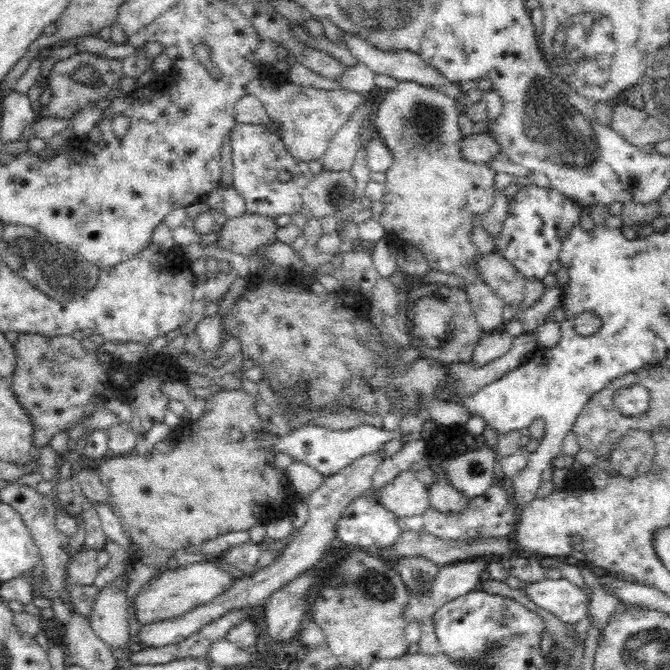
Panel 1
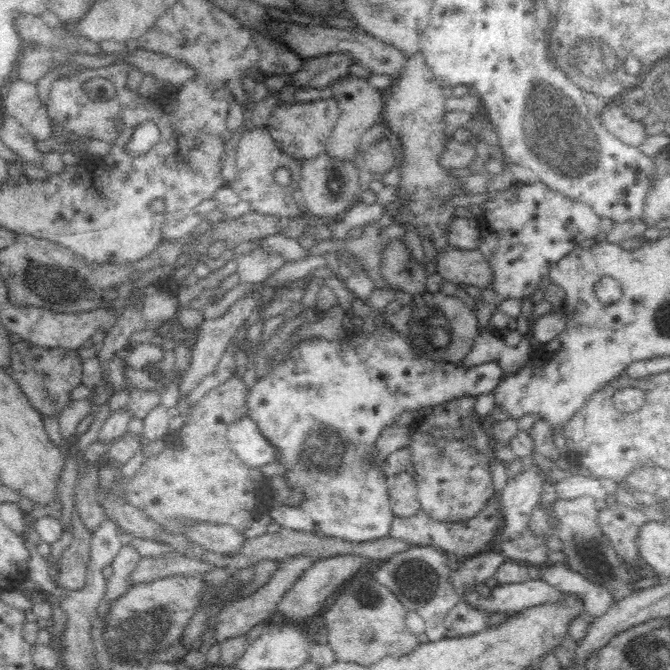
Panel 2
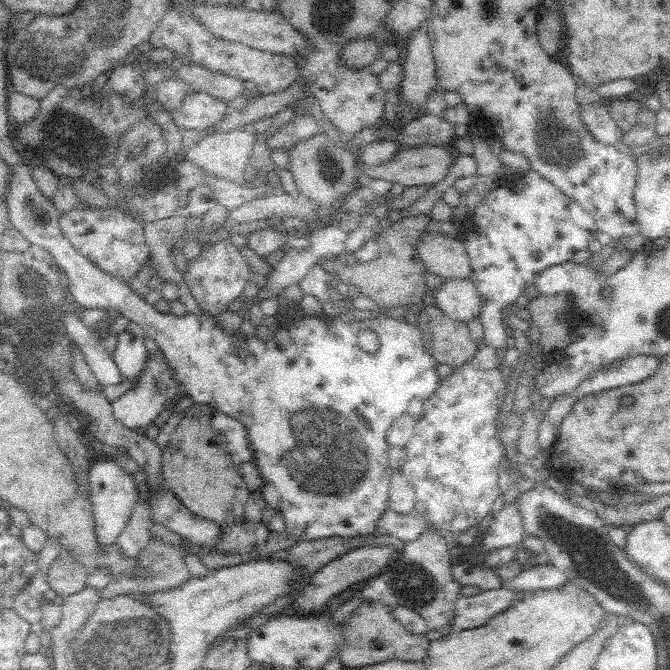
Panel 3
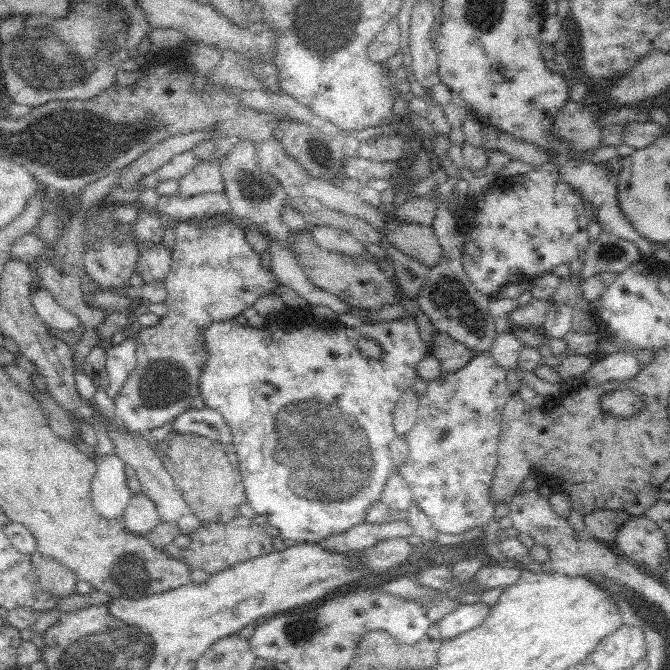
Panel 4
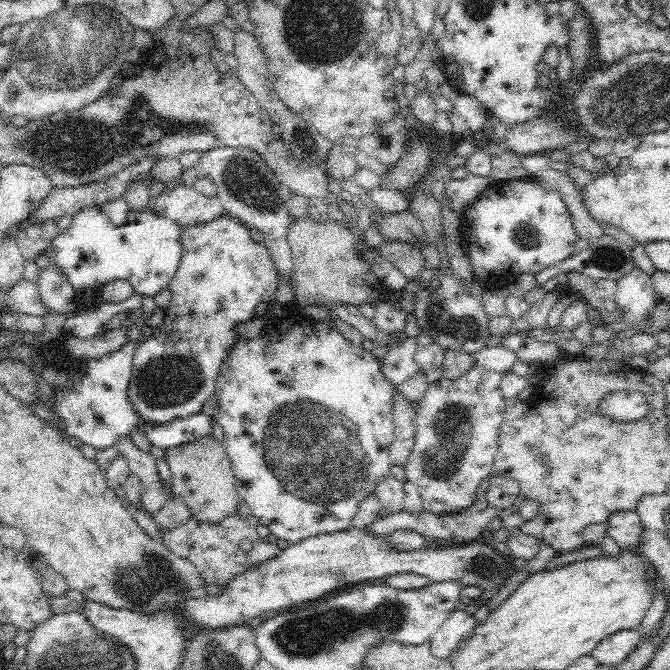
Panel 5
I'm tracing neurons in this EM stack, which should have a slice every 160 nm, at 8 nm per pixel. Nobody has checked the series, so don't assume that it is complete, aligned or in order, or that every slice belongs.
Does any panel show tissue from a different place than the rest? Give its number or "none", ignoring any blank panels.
none

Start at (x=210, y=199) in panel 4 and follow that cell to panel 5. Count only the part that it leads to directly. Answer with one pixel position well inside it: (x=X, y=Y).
(x=185, y=205)

